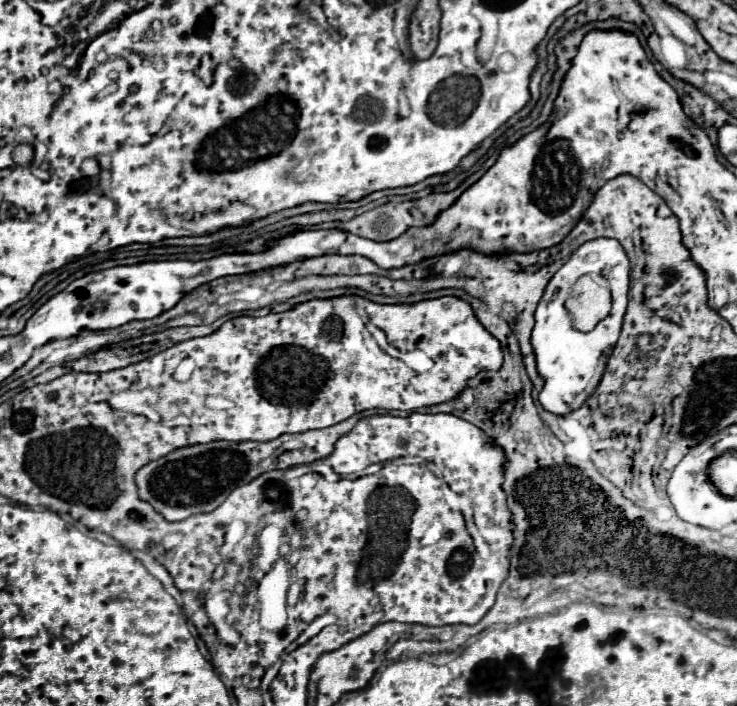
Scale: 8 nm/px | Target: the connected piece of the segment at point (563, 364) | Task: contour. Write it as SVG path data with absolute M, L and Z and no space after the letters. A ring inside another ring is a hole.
M597 238L593 242L585 242L579 246L569 262L565 262L553 280L547 284L545 294L535 310L535 326L531 332L531 344L535 352L537 372L543 378L543 388L539 392L539 402L543 408L555 416L565 416L577 410L597 388L605 364L617 344L621 318L627 310L627 290L629 290L629 260L621 248L621 244L613 238ZM593 272L607 272L607 280L611 284L613 308L605 320L601 320L591 332L579 332L573 328L569 312L565 308L565 300L573 284Z

